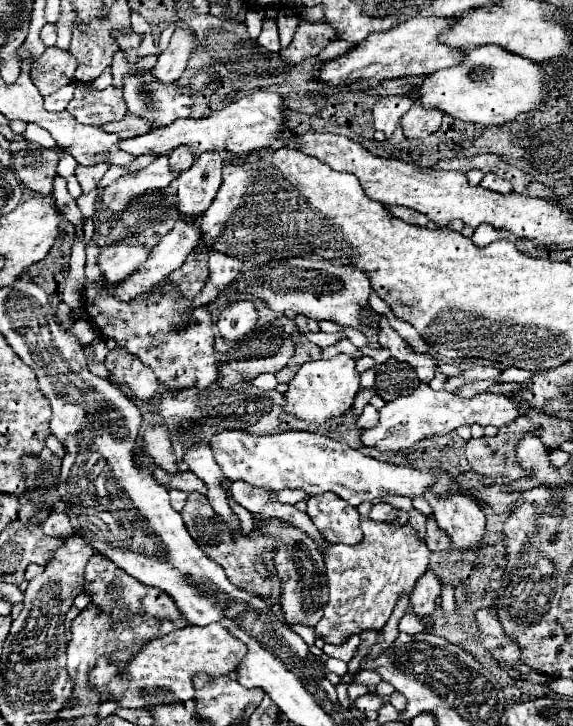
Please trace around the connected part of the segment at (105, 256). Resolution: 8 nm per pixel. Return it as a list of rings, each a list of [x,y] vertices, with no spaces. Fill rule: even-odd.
[[[110,245],[104,247],[98,263],[102,277],[108,283],[120,283],[130,277],[146,259],[150,257],[150,247],[144,245]]]

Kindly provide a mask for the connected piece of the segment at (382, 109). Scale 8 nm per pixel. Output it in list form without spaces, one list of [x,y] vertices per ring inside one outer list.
[[[398,95],[398,97],[378,97],[372,115],[374,115],[374,127],[386,133],[386,139],[390,143],[400,143],[404,139],[400,119],[402,115],[412,107],[410,95]]]

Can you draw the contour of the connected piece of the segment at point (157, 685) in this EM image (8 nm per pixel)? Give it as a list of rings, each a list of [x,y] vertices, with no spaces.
[[[210,623],[206,627],[188,625],[154,641],[148,641],[126,665],[122,675],[116,671],[110,657],[100,657],[96,667],[90,671],[90,685],[94,687],[94,691],[106,693],[108,699],[116,699],[120,707],[146,707],[146,701],[140,697],[144,691],[154,689],[168,689],[176,695],[178,701],[190,701],[196,693],[192,683],[196,673],[204,671],[210,675],[228,675],[244,657],[246,645],[230,631],[226,631],[226,627],[218,623]]]

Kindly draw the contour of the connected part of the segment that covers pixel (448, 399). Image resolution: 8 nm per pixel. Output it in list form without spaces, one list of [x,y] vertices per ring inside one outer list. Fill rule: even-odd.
[[[420,385],[418,391],[394,399],[380,409],[380,425],[374,429],[362,431],[362,443],[378,447],[380,451],[402,451],[412,447],[416,441],[430,435],[446,435],[460,425],[508,425],[518,417],[516,403],[506,395],[496,393],[478,393],[470,399],[462,399],[448,391],[434,391],[428,385]]]

